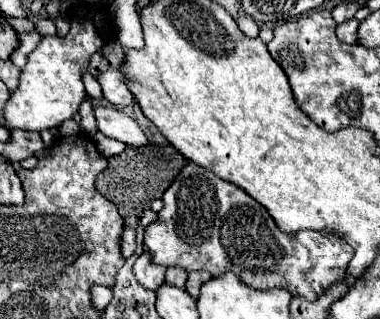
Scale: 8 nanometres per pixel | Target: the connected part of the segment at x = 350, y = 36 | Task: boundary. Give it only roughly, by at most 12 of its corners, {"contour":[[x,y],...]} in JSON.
{"contour":[[356,18],[338,24],[336,36],[344,44],[358,44]]}

